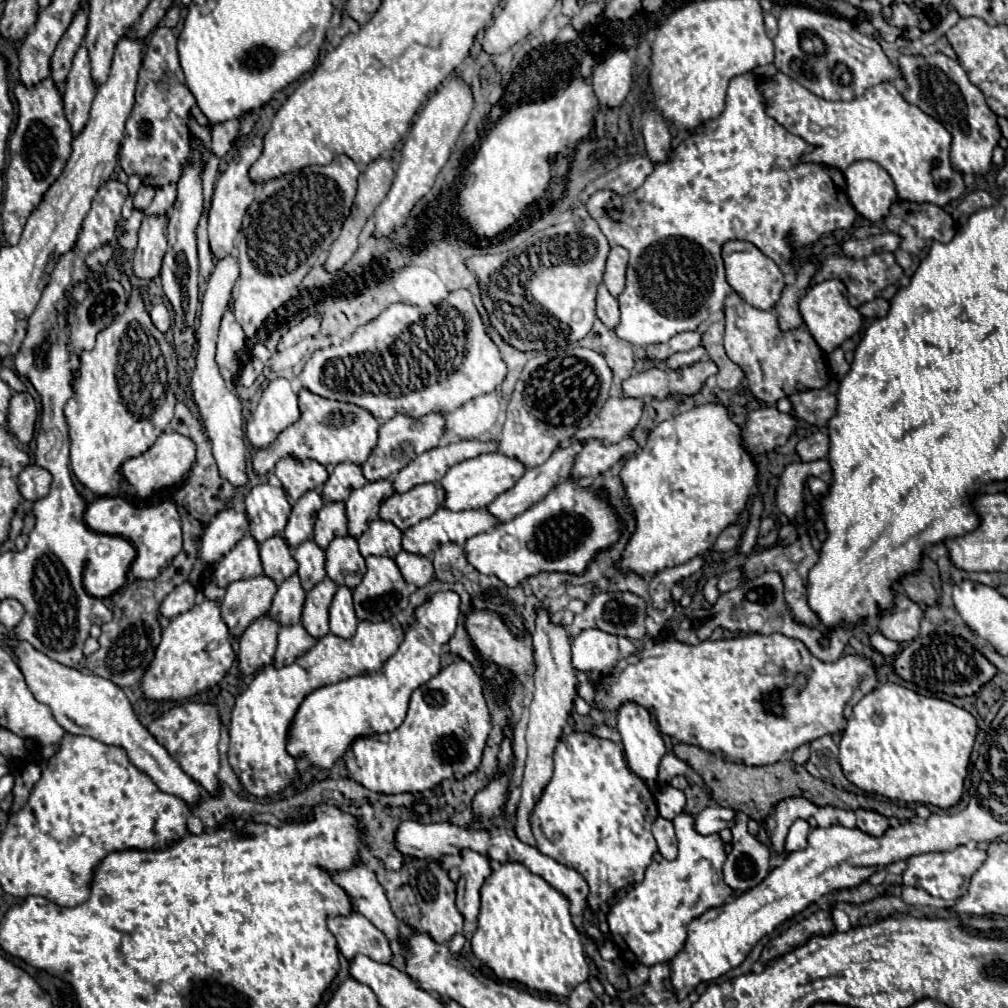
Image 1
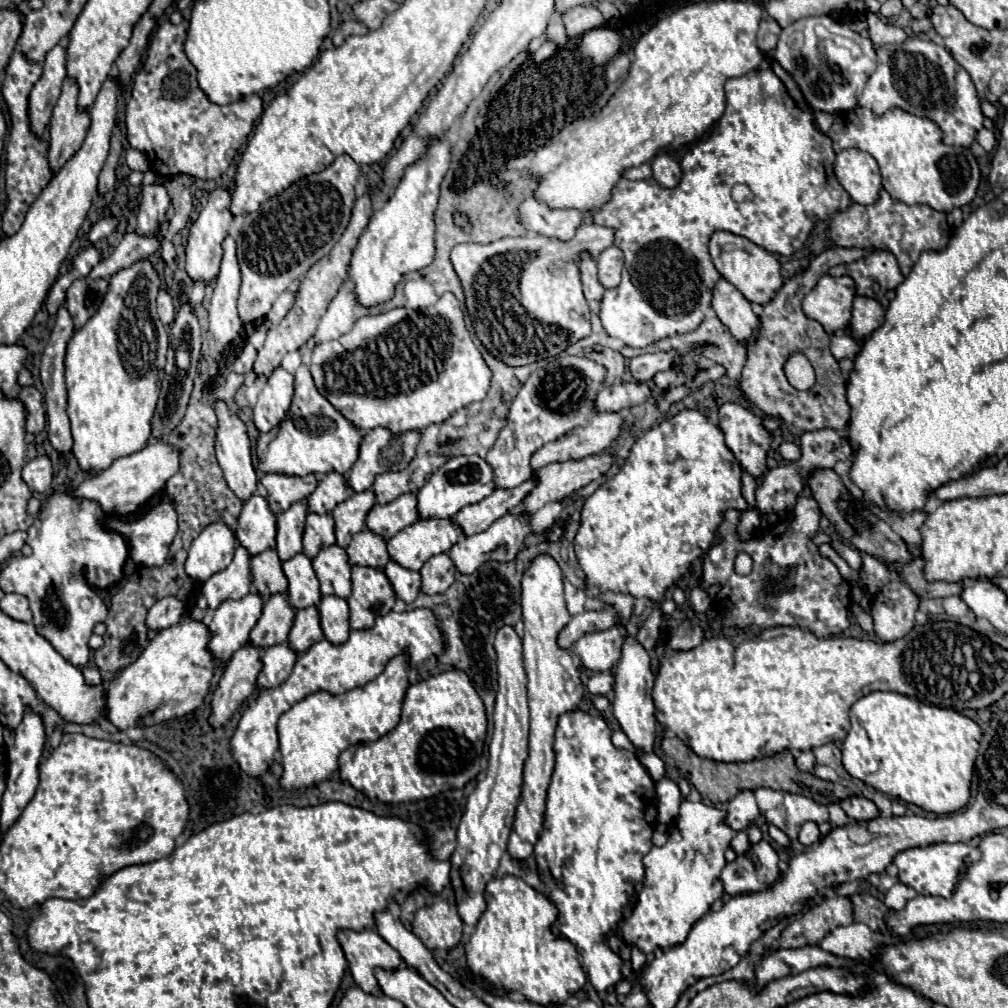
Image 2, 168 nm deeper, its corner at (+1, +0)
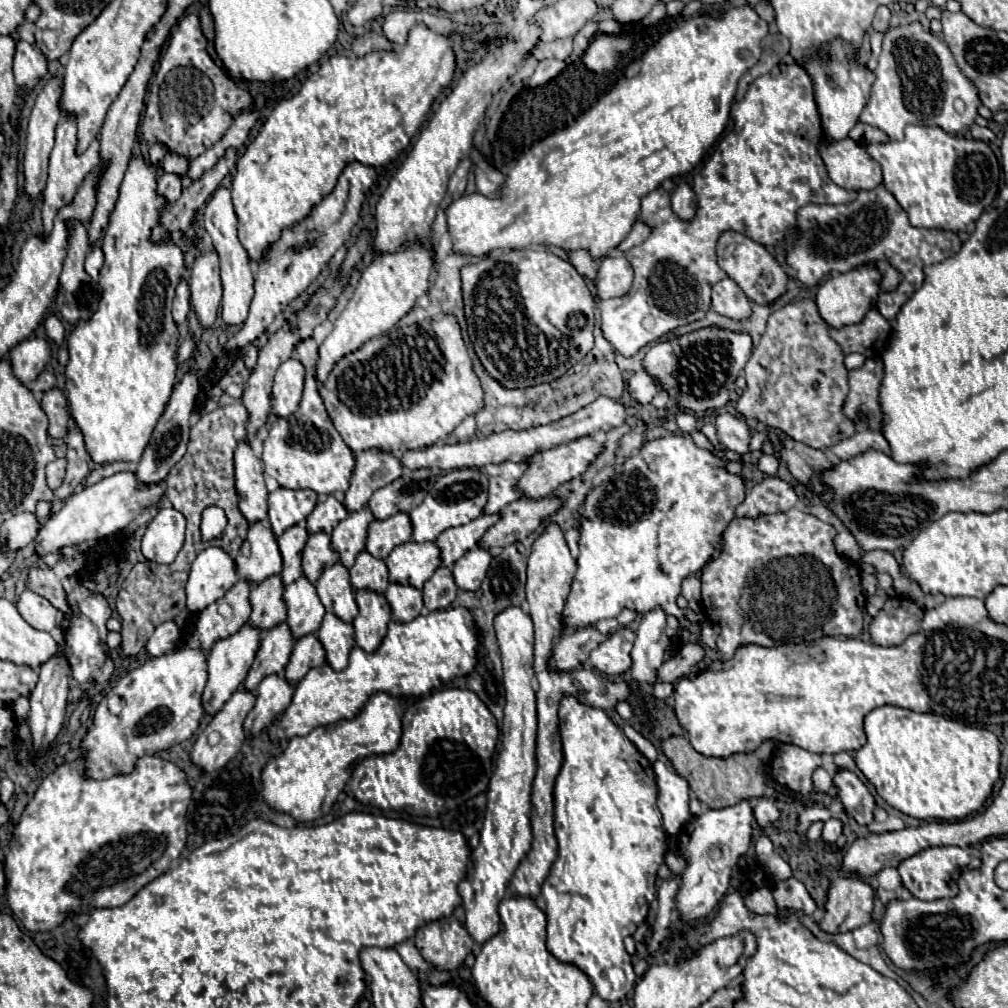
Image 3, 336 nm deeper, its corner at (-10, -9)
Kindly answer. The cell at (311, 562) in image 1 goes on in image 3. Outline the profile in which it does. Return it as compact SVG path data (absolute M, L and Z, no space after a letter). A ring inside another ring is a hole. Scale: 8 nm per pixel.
M301 575L299 581L293 581L285 587L283 599L287 603L287 625L291 627L293 637L299 639L303 635L317 633L325 615L325 607L315 593L315 585Z

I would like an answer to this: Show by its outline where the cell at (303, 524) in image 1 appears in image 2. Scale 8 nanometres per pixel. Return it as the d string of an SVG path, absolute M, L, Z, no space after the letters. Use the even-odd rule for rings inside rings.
M296 502L292 504L292 508L276 516L276 552L282 562L302 552L302 532L306 514L306 504Z

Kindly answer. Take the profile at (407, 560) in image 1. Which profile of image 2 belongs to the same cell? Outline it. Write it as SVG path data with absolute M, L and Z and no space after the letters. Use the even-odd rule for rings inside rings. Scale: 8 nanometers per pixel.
M390 560L384 568L384 574L386 574L386 578L390 580L390 584L394 588L396 598L404 600L406 604L412 604L416 600L416 596L420 592L420 574L418 572L402 568L400 564Z

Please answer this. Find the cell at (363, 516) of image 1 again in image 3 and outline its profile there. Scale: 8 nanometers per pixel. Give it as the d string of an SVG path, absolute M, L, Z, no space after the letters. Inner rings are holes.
M365 507L361 511L349 513L347 519L339 521L339 525L333 529L331 545L341 555L341 563L345 567L351 567L359 551L365 549L367 529L371 521L373 521L373 513Z

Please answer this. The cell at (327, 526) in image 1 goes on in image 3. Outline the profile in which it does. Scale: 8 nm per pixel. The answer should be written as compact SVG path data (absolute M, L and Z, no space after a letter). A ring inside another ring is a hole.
M327 533L309 535L303 549L303 573L307 579L315 583L321 573L335 563L339 563L339 553L331 547L331 537Z

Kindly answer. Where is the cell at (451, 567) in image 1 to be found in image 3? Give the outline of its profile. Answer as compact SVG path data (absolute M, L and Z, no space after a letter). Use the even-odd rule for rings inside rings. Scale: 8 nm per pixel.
M439 567L423 587L425 607L431 609L431 611L445 609L453 603L453 599L457 597L457 591L459 591L459 587L455 585L451 569L449 567Z

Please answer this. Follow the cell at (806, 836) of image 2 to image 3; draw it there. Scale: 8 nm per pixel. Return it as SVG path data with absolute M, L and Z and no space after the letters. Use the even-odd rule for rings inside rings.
M829 819L829 821L823 825L821 839L827 841L827 843L835 843L835 839L841 835L841 831L843 831L843 823L837 821L837 819Z

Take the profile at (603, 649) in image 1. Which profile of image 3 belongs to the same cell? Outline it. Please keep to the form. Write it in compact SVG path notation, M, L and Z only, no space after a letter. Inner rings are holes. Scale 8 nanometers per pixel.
M625 627L625 629L617 629L615 633L611 633L611 635L607 637L605 643L601 643L597 649L591 651L587 663L589 663L591 667L595 667L597 671L605 673L605 675L623 675L623 673L631 667L631 657L629 657L629 653L631 653L633 641L635 641L635 633L633 633L631 629L627 629L627 627Z

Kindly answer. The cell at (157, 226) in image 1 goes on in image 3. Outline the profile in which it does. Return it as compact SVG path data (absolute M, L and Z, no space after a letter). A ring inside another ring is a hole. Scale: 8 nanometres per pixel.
M163 173L157 181L157 193L165 199L165 207L171 207L181 197L181 177Z

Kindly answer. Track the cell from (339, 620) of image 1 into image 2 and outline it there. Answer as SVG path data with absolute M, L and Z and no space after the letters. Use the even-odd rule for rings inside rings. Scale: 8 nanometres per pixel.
M322 596L322 602L318 604L320 614L320 626L324 632L324 638L332 644L342 644L348 640L350 634L350 622L348 622L348 602L338 596Z

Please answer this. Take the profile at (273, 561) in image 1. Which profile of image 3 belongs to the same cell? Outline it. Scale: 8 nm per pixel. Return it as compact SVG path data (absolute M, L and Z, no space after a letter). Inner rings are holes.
M271 575L263 585L251 587L251 625L259 629L271 629L287 619L287 605L283 605L283 581L281 575Z

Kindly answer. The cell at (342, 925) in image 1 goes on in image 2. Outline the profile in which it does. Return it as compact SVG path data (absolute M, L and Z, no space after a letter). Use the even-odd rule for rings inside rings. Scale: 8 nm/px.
M342 930L338 934L338 940L340 940L340 946L350 964L354 982L366 994L380 994L380 986L374 976L374 970L376 968L396 970L402 964L400 952L394 950L374 930L362 930L362 932Z

